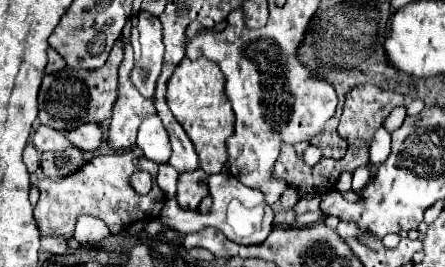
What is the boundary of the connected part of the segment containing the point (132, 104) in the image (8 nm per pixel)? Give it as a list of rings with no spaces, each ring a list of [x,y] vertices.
[[[130,25],[124,29],[124,61],[118,69],[120,85],[118,85],[118,101],[114,103],[110,129],[108,129],[108,147],[114,151],[126,151],[136,145],[138,127],[144,117],[156,115],[152,99],[146,99],[130,85],[130,69],[134,69],[134,51],[130,43]]]

